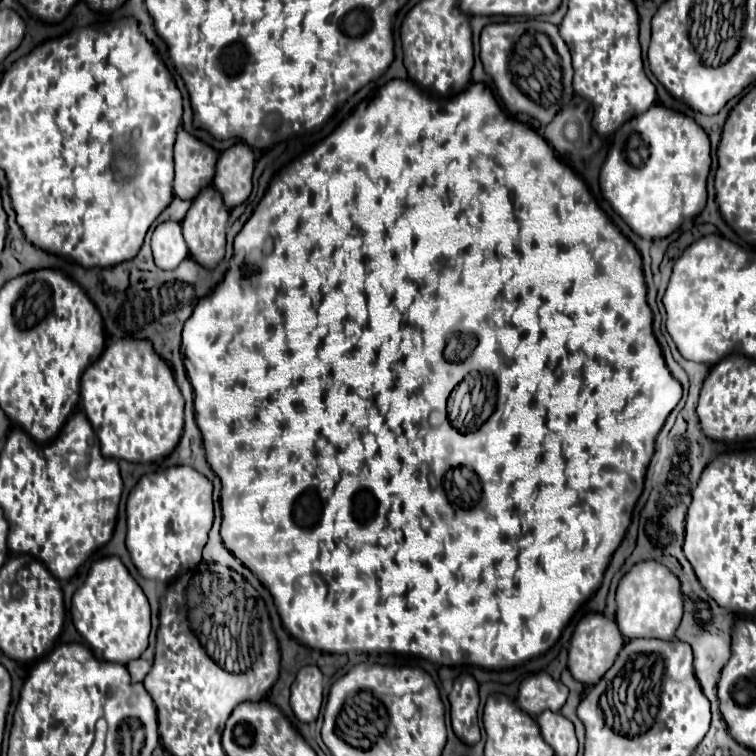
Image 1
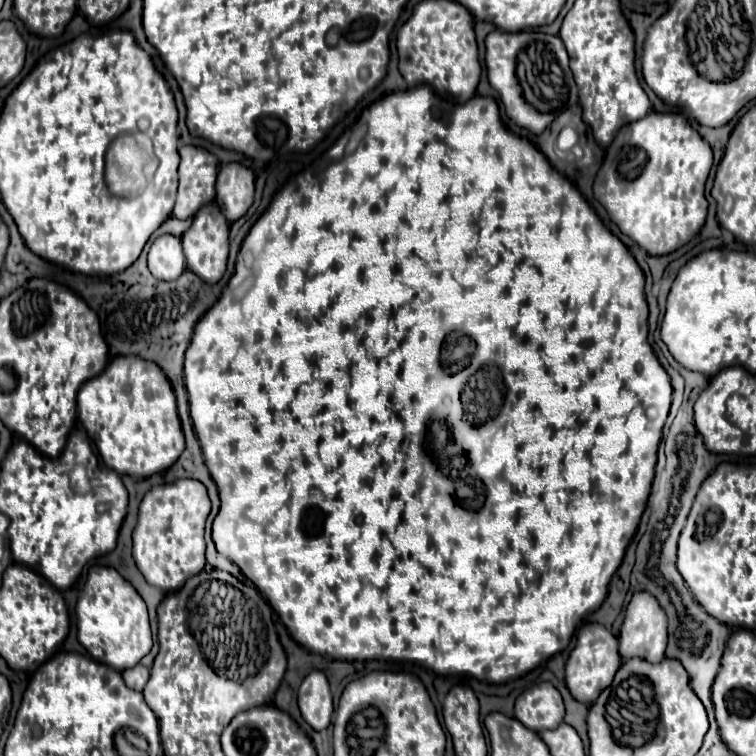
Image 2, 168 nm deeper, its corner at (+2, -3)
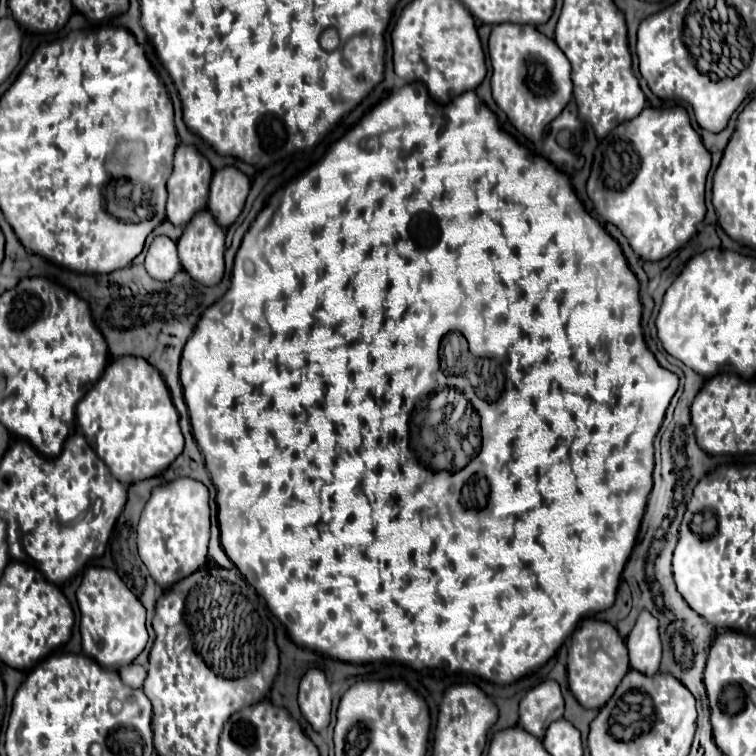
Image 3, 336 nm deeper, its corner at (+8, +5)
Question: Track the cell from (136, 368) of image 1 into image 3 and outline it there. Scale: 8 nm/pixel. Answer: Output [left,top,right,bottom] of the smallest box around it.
[76,357,184,485]

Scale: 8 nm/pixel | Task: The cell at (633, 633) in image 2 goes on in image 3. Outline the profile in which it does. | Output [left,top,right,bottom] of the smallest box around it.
[626,611,662,675]

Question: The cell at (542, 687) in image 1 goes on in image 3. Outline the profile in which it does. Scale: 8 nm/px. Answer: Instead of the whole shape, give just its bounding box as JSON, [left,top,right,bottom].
[520,681,564,739]

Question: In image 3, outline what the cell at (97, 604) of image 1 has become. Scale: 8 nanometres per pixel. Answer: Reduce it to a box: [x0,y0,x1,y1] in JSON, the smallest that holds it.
[76,567,148,667]

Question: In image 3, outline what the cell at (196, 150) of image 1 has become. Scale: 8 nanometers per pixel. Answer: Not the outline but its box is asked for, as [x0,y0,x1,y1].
[166,145,212,225]

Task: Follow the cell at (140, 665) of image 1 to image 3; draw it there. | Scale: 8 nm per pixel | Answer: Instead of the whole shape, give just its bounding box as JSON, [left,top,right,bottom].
[118,663,146,689]

